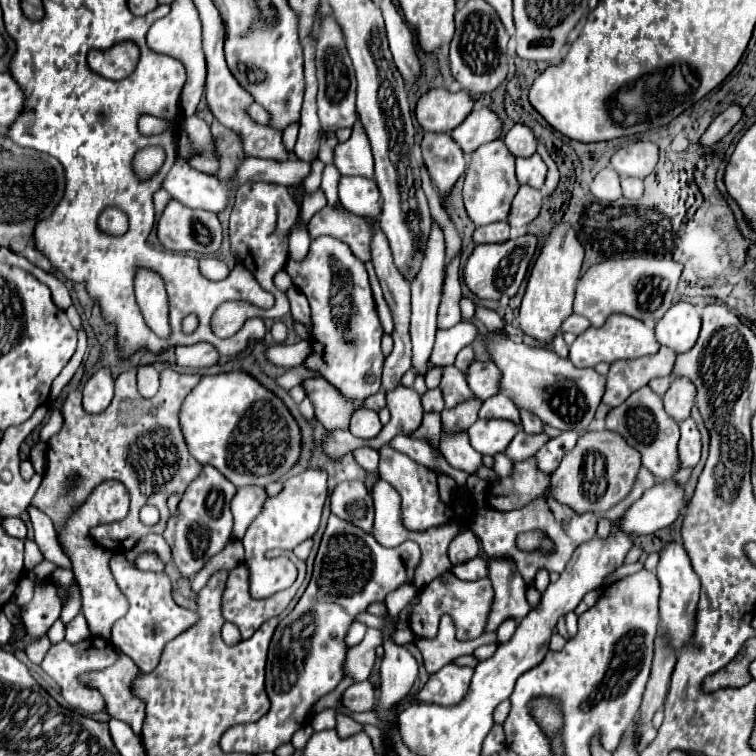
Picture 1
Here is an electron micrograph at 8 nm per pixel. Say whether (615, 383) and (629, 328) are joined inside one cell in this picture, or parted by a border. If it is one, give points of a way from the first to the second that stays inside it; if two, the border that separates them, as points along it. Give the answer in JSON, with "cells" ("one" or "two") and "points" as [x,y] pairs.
{"cells":"two","points":[[611,365],[617,361],[634,361],[638,358],[650,357],[651,355],[657,354],[660,351],[661,347]]}

